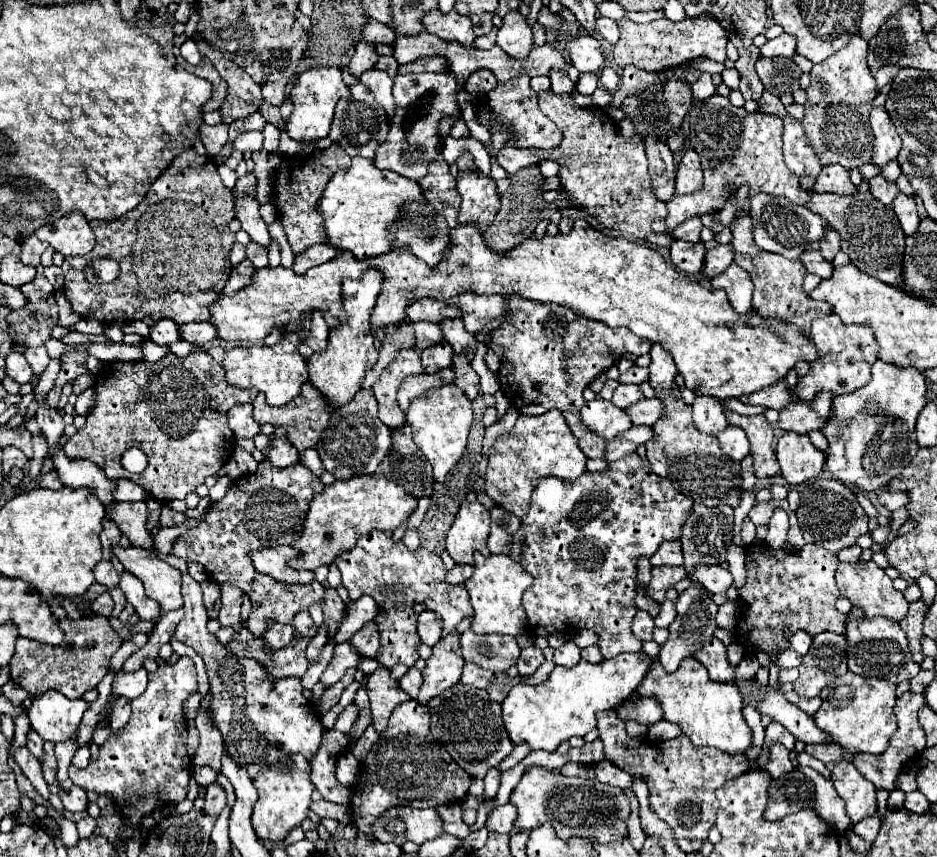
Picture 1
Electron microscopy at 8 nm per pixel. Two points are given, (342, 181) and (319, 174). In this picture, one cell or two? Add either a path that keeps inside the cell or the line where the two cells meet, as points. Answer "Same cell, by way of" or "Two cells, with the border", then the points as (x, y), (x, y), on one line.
Two cells, with the border (327, 242), (327, 231), (325, 230), (323, 215), (318, 209), (318, 203), (329, 180), (338, 171), (347, 171), (351, 167), (352, 157)

